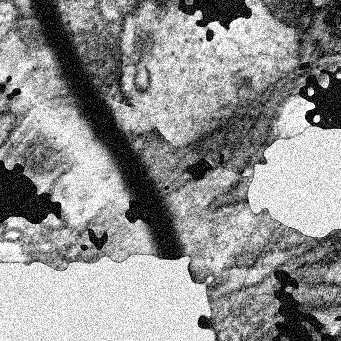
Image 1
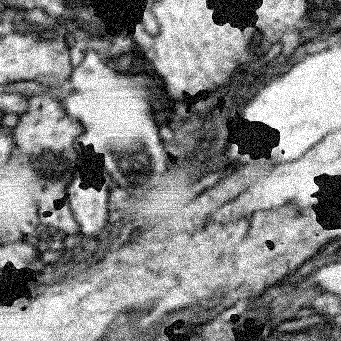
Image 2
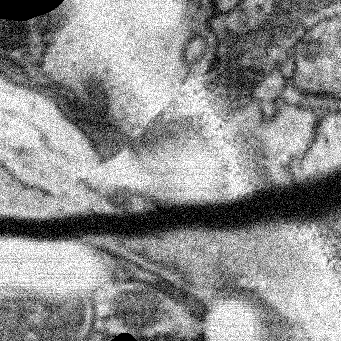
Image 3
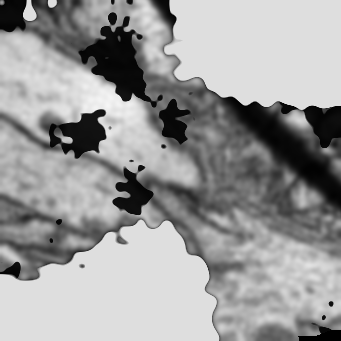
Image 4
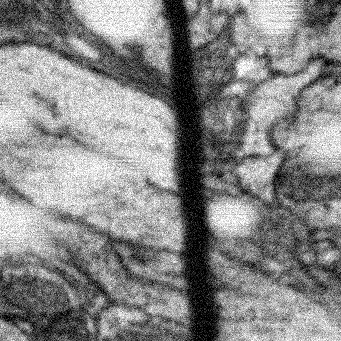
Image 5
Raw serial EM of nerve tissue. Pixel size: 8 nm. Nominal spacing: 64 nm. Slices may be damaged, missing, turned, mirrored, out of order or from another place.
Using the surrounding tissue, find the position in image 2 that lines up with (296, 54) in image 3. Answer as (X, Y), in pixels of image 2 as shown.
(68, 36)

